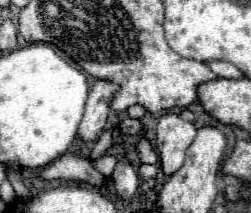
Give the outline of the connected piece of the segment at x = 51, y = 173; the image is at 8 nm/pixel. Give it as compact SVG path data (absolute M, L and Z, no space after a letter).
M65 153L59 159L55 159L53 163L45 165L43 169L39 169L41 179L69 179L69 181L83 181L83 183L91 183L95 187L105 183L105 177L91 165L91 161L87 157L81 157L79 153Z

